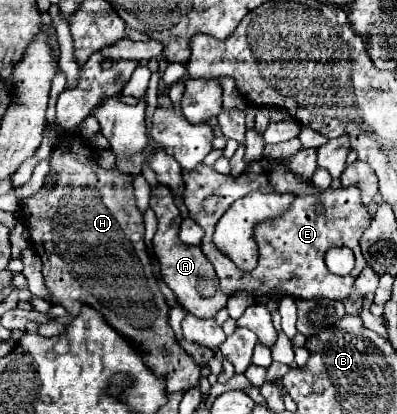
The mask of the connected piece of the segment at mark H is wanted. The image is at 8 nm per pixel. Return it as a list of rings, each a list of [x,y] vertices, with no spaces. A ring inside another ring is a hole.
[[[55,146],[51,152],[51,170],[47,178],[57,178],[53,186],[43,184],[39,192],[29,198],[21,198],[23,222],[31,234],[31,248],[43,262],[43,282],[51,292],[51,304],[63,306],[71,316],[77,316],[81,304],[89,304],[99,310],[115,330],[131,338],[143,352],[145,362],[153,368],[153,372],[165,376],[167,392],[187,392],[191,388],[199,388],[201,368],[183,352],[177,344],[175,334],[167,322],[169,306],[165,304],[163,294],[157,288],[153,278],[151,262],[145,252],[145,224],[143,212],[137,208],[133,178],[129,174],[119,174],[117,170],[99,168],[95,154],[75,154],[69,146]]]

